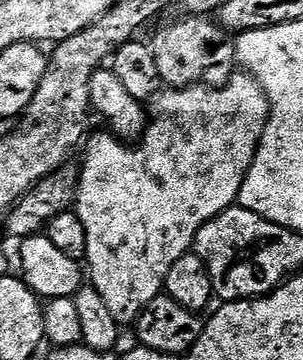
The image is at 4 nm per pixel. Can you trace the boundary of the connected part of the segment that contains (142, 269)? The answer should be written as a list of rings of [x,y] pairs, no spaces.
[[[236,71],[224,85],[190,85],[187,89],[167,87],[156,93],[149,105],[149,120],[141,143],[131,144],[120,141],[110,131],[92,132],[86,138],[87,150],[83,153],[83,165],[78,166],[79,187],[75,190],[73,209],[78,213],[81,223],[85,223],[85,243],[87,244],[85,269],[89,274],[90,284],[101,295],[101,299],[105,299],[105,307],[109,307],[113,319],[117,319],[119,326],[134,326],[139,316],[145,311],[145,307],[149,307],[149,303],[153,303],[153,299],[164,292],[169,267],[173,267],[173,263],[177,263],[177,259],[181,259],[186,253],[192,252],[197,231],[201,231],[201,227],[205,227],[209,219],[221,215],[221,211],[232,208],[238,202],[241,183],[245,183],[245,175],[257,155],[257,147],[261,143],[267,118],[270,115],[271,105],[267,102],[267,96],[257,83],[257,79],[253,79],[246,71]]]

